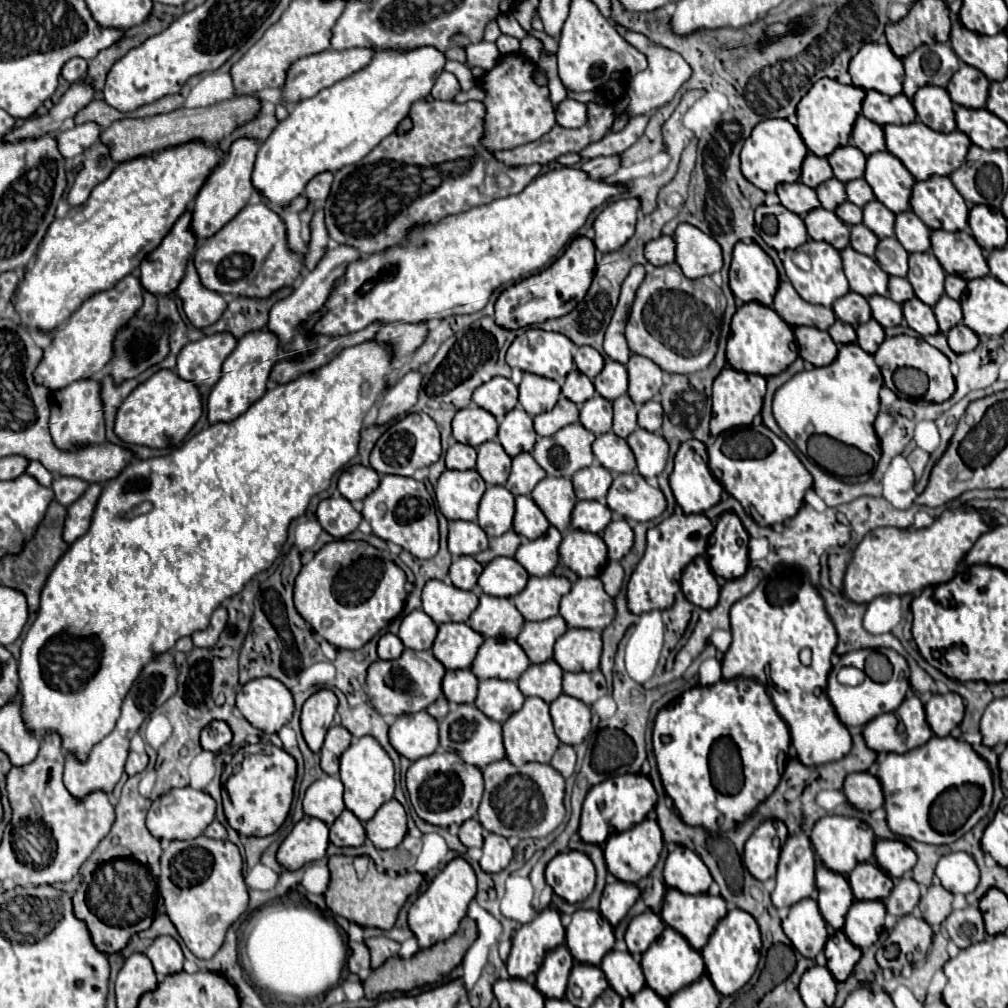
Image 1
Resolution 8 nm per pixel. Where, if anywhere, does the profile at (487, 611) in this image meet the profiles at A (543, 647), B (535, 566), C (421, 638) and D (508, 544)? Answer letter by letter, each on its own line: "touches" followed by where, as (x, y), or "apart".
A: touches (521, 629)
B: apart
C: apart
D: apart

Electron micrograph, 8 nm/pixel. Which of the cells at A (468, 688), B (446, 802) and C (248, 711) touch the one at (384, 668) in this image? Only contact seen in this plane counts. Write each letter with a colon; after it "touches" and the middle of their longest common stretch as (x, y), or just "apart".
A: touches (441, 683)
B: apart
C: apart

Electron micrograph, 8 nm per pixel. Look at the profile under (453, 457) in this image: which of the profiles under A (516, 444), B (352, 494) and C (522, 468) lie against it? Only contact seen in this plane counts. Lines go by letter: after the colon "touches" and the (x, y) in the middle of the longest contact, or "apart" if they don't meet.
A: apart
B: apart
C: apart

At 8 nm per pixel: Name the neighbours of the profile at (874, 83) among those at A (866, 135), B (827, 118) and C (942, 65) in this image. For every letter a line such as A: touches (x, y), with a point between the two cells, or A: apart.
A: apart
B: touches (859, 87)
C: touches (904, 74)

